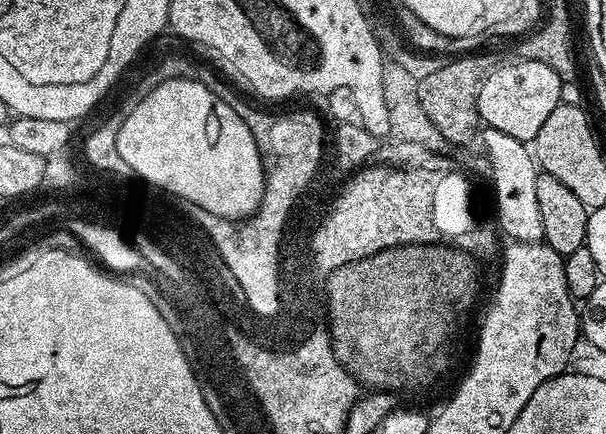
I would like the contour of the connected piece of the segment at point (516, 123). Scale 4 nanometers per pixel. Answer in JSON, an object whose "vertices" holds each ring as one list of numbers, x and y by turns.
{"vertices":[[510,60,510,65,498,64,481,81,477,92,477,116,488,128,503,131,526,143,537,140,543,123,555,111,560,101,562,79,547,63]]}

